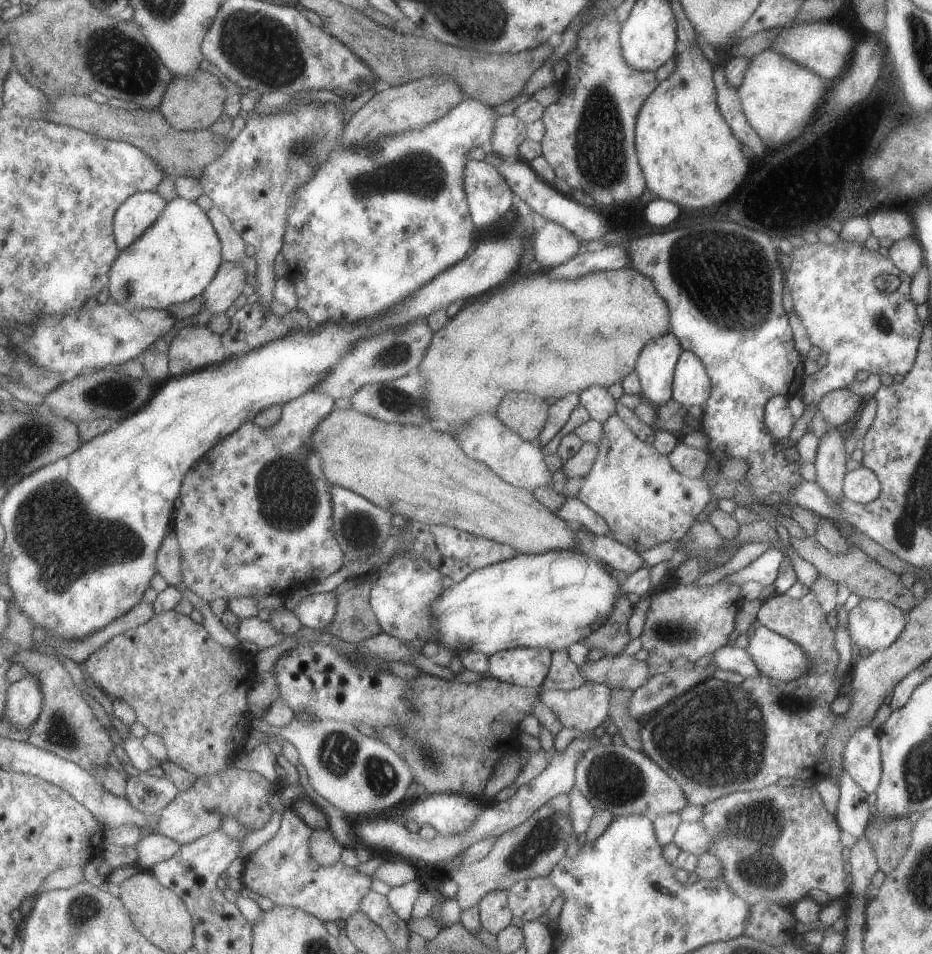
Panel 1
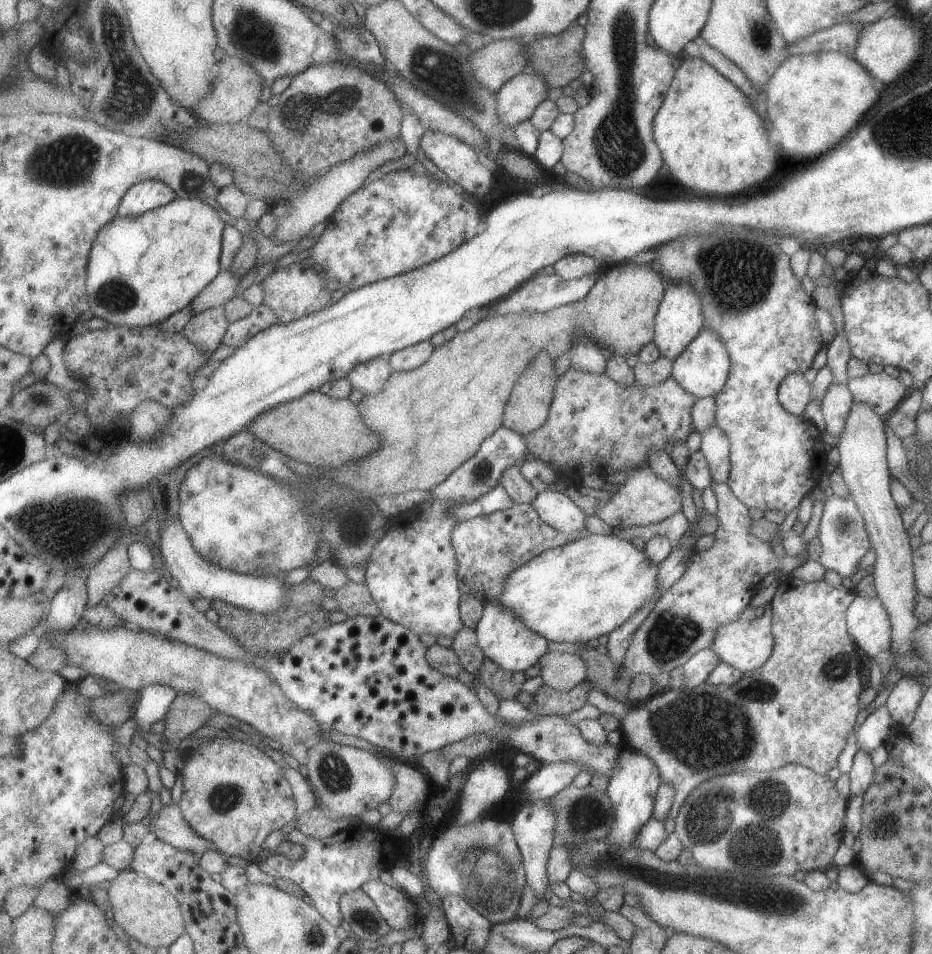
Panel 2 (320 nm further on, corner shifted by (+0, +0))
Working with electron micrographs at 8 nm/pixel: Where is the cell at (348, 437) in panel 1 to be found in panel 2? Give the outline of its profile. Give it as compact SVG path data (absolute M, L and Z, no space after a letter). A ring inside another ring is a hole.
M320 389L266 410L247 429L275 450L319 470L335 469L357 456L361 458L371 454L379 446L377 434L371 432L363 422L357 403L348 397L331 398Z

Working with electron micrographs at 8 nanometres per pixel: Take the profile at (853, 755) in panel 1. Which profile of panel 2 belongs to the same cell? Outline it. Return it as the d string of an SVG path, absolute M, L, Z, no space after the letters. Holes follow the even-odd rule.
M885 704L875 707L873 711L865 717L859 728L856 728L855 738L857 749L865 749L870 752L881 743L884 744L891 732L892 720Z

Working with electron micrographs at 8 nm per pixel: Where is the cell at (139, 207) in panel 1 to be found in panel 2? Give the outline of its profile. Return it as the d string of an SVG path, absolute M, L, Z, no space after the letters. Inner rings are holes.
M157 178L147 179L134 184L125 193L118 214L121 217L139 216L178 198L179 194L166 182Z

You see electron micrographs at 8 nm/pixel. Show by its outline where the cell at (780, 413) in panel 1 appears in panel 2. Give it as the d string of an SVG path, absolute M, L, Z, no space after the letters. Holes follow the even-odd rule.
M804 373L786 374L778 384L777 398L779 404L791 414L803 414L809 397L809 384L805 381Z

